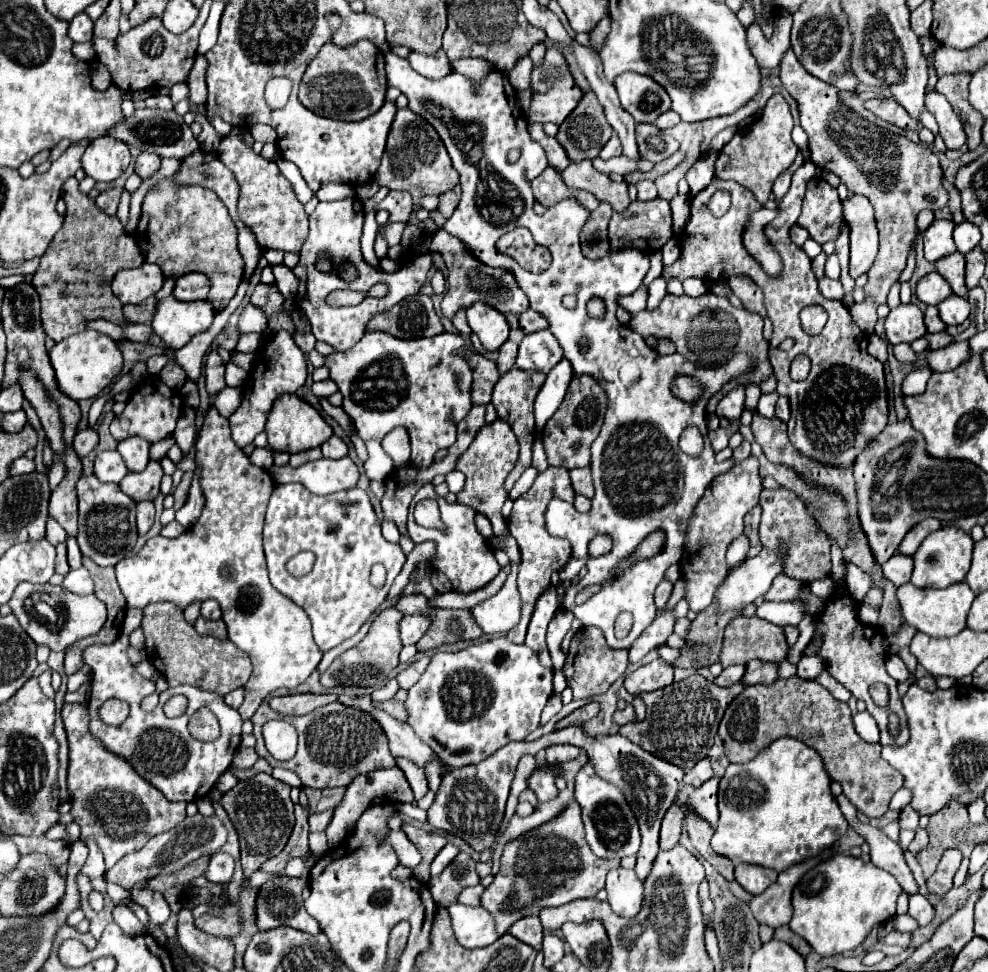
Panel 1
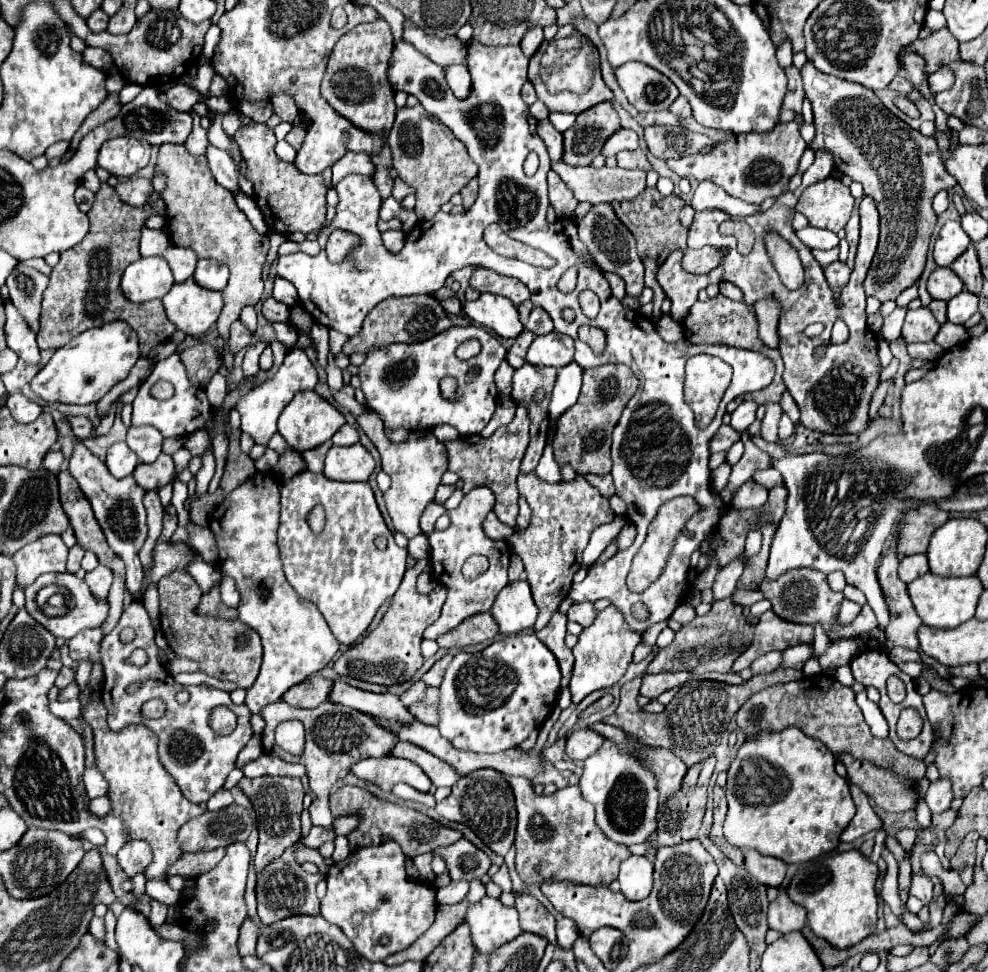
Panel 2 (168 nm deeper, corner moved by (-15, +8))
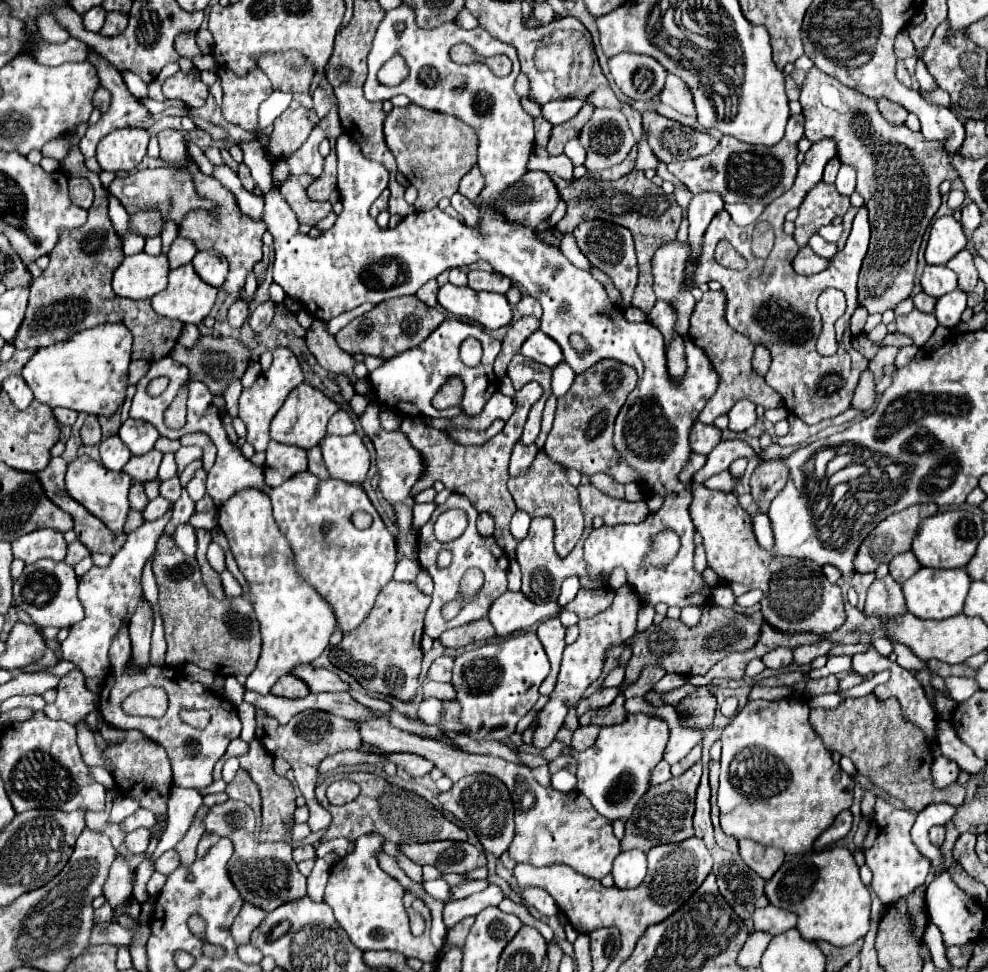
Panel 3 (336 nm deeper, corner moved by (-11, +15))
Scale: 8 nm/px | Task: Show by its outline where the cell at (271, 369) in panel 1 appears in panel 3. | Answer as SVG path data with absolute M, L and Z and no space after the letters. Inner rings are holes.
M277 347L273 351L273 363L271 367L257 377L253 387L243 389L239 397L239 419L247 427L247 441L255 447L255 451L265 451L271 437L267 437L267 423L271 423L273 415L283 405L285 397L291 389L295 389L299 383L303 383L303 369L295 357L295 353L289 347Z

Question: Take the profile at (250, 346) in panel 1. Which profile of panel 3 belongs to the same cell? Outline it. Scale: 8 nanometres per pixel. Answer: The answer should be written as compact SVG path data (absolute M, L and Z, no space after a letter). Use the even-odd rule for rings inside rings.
M251 361L251 363L249 363L249 367L247 367L247 371L245 371L245 373L243 373L243 377L241 377L243 387L253 385L253 381L259 377L259 373L261 373L261 365L259 365L257 361Z

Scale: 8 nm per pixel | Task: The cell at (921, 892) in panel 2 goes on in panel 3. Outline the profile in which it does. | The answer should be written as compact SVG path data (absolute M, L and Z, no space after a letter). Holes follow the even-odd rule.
M877 799L875 805L875 819L871 821L871 829L865 837L865 843L861 851L865 853L867 865L873 871L873 891L883 901L883 905L891 905L909 893L913 893L917 887L925 883L925 877L929 873L929 859L919 853L915 843L911 841L911 827L915 823L915 815L907 809L897 809L889 805L883 799Z

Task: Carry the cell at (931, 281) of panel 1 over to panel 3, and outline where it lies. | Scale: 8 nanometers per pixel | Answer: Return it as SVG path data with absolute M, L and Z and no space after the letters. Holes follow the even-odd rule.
M927 265L921 275L921 287L931 297L943 297L957 289L957 275L945 265Z

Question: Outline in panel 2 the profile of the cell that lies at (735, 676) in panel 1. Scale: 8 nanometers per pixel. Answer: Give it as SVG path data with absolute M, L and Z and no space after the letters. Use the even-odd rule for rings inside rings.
M767 652L751 664L755 674L769 674L769 672L775 672L775 668L779 666L781 666L781 652Z

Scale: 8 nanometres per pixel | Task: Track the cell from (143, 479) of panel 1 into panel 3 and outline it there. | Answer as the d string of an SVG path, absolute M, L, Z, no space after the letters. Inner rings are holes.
M153 449L141 457L131 457L129 463L123 467L125 473L131 475L133 481L151 481L151 479L157 479L157 471L159 471L159 465L161 465L161 459L163 459L163 453Z

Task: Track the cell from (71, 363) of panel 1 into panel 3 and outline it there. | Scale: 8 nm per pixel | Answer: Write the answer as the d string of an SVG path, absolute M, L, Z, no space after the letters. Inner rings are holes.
M105 323L75 333L71 339L39 349L23 367L23 379L39 403L73 411L113 415L125 399L133 335L121 323Z

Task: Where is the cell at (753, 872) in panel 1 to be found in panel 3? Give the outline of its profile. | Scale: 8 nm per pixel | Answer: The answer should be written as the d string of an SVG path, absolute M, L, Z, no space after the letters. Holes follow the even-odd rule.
M741 839L739 851L741 851L743 861L765 881L769 881L777 873L777 869L783 863L783 857L785 857L785 853L781 849L763 847L751 839Z

